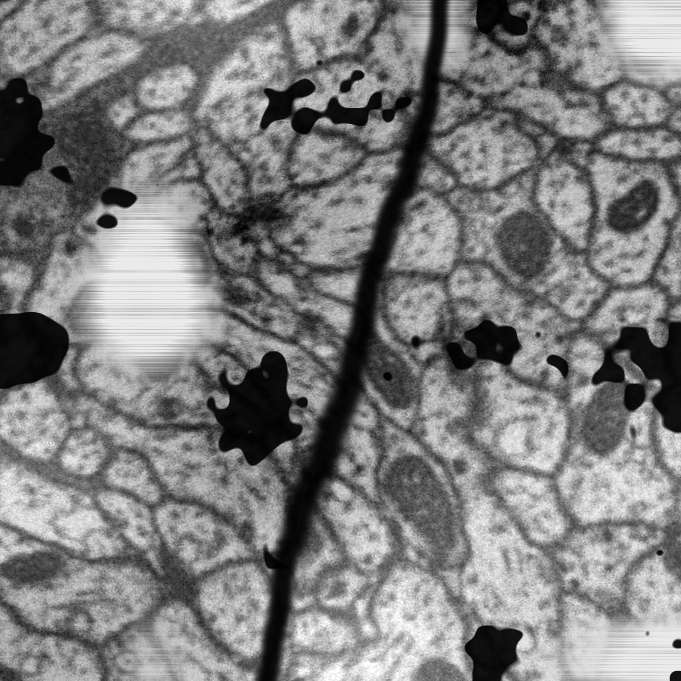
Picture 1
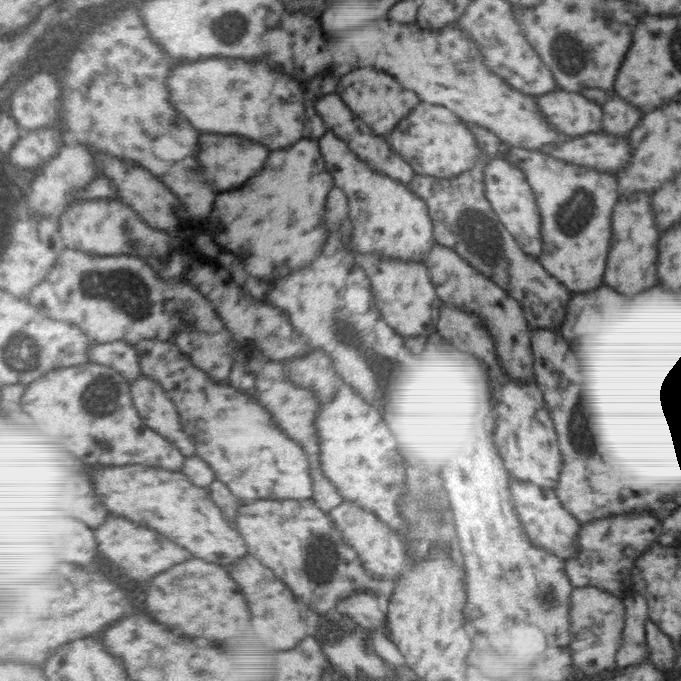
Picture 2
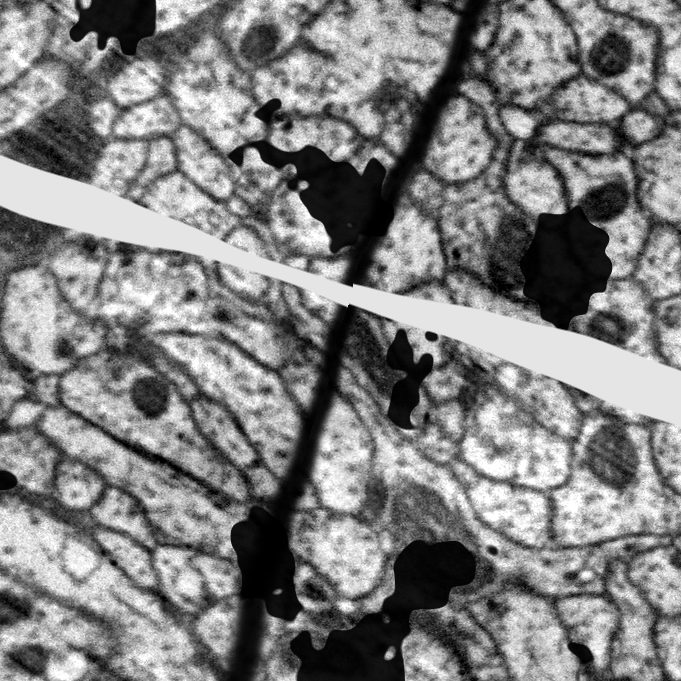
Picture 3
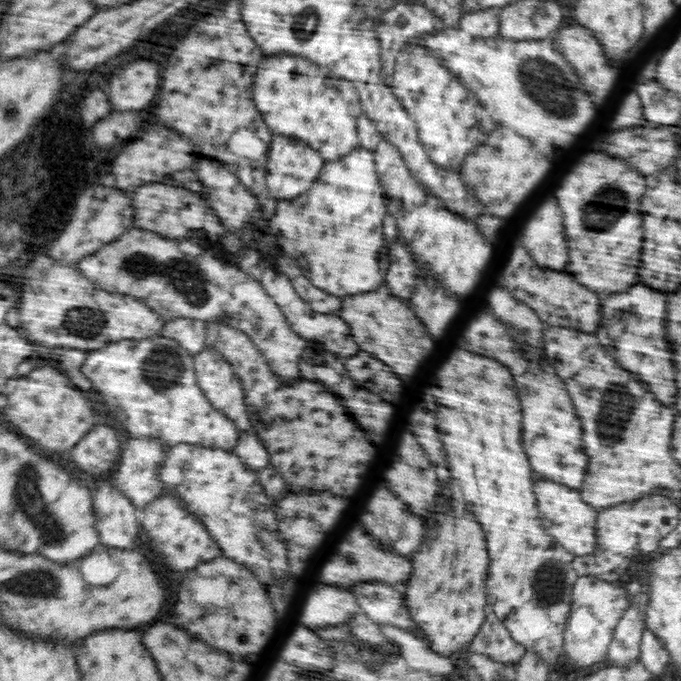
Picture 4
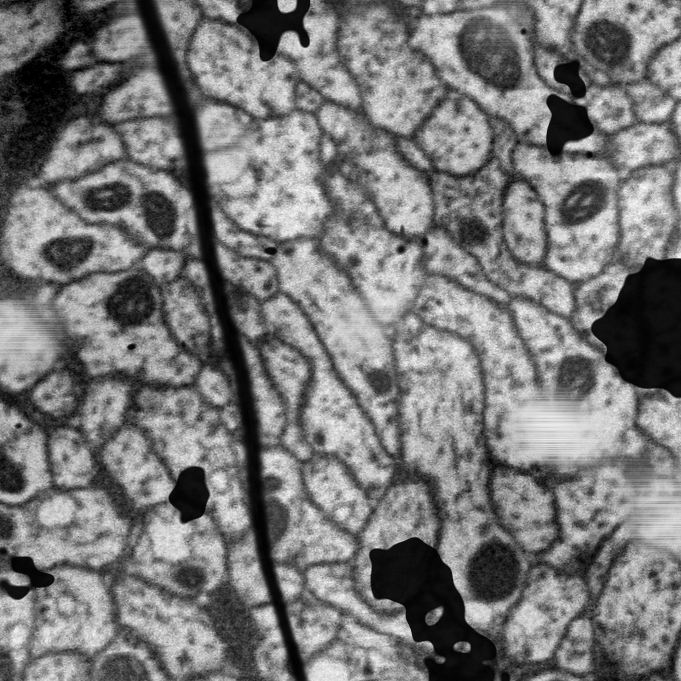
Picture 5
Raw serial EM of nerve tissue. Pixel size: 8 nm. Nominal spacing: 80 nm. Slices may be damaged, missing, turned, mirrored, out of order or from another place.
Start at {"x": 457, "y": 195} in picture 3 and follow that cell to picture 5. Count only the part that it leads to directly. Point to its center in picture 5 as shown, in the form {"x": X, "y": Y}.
{"x": 471, "y": 206}

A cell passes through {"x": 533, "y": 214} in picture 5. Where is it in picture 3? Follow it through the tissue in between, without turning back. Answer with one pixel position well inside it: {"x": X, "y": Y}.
{"x": 535, "y": 185}

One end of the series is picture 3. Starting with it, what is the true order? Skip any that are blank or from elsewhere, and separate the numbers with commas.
3, 1, 2, 4, 5

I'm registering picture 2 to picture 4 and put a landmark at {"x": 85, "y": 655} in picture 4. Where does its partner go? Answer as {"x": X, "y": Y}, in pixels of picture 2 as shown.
{"x": 55, "y": 661}

